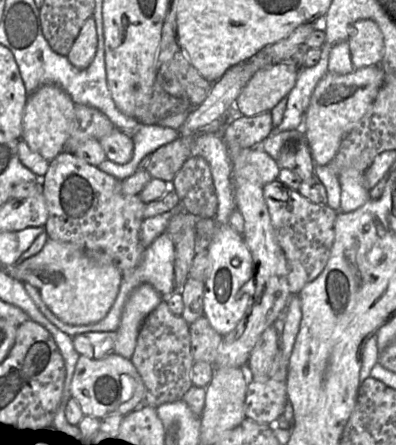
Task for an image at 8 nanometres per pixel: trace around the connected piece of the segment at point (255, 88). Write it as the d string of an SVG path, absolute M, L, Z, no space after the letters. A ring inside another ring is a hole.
M286 63L259 70L239 93L234 113L251 117L270 112L293 89L299 71Z

